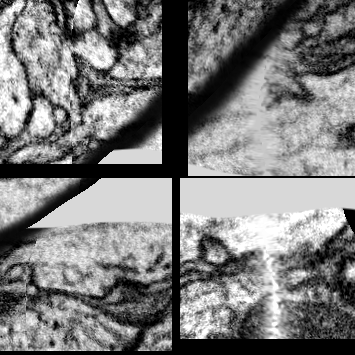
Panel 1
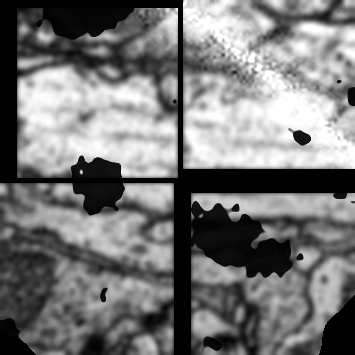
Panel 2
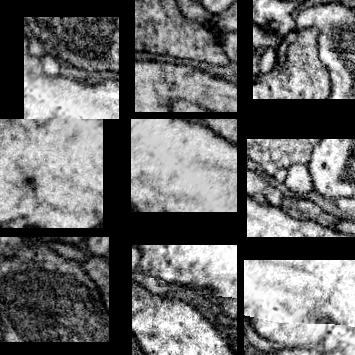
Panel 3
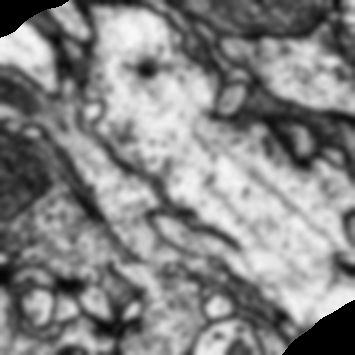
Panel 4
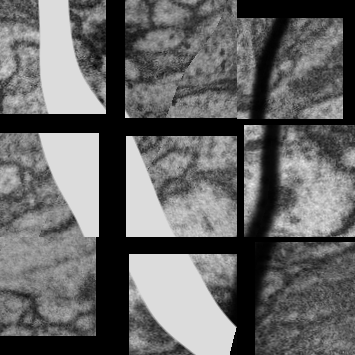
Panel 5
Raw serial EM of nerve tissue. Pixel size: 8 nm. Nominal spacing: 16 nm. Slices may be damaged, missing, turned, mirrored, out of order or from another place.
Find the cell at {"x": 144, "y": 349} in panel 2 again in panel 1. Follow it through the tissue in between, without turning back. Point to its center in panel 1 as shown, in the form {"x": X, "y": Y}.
{"x": 120, "y": 6}

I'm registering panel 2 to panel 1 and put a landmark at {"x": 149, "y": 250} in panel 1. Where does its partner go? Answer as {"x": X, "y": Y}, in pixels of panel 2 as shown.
{"x": 204, "y": 103}

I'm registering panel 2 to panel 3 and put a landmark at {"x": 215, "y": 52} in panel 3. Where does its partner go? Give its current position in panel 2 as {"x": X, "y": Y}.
{"x": 166, "y": 298}

